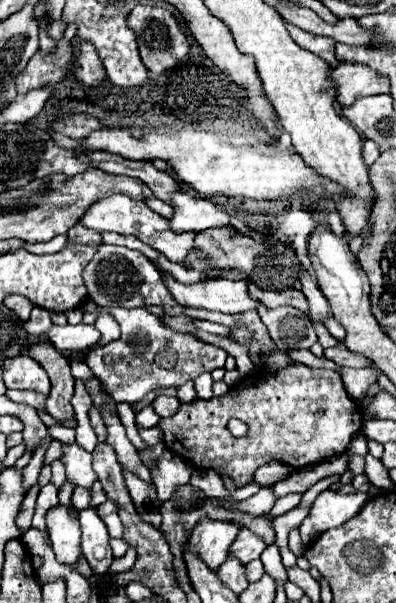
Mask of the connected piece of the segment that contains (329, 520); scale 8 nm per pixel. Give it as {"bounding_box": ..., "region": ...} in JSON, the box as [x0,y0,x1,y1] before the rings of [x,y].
{"bounding_box":[299,490,369,548],"region":[[[333,490],[321,492],[315,498],[309,516],[299,526],[303,546],[307,548],[313,540],[317,540],[321,532],[329,528],[337,528],[349,518],[353,518],[367,500],[369,500],[369,494],[359,490],[353,494],[337,494]]]}

